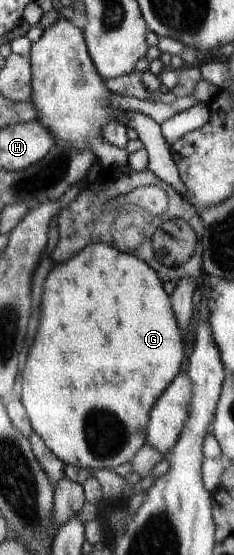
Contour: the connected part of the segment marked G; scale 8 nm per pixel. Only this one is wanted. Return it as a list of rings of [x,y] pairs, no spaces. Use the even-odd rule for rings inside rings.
[[[92,243],[82,247],[82,252],[64,264],[54,263],[42,290],[42,314],[40,326],[30,346],[28,360],[22,370],[22,394],[19,396],[22,406],[26,409],[33,432],[42,437],[54,456],[64,464],[72,466],[112,470],[120,464],[132,462],[135,453],[147,442],[146,427],[152,407],[157,403],[158,397],[168,388],[168,384],[176,378],[180,368],[184,370],[184,344],[182,334],[176,324],[176,318],[170,308],[170,298],[162,288],[163,282],[158,278],[146,262],[133,254],[119,251],[112,244]]]

